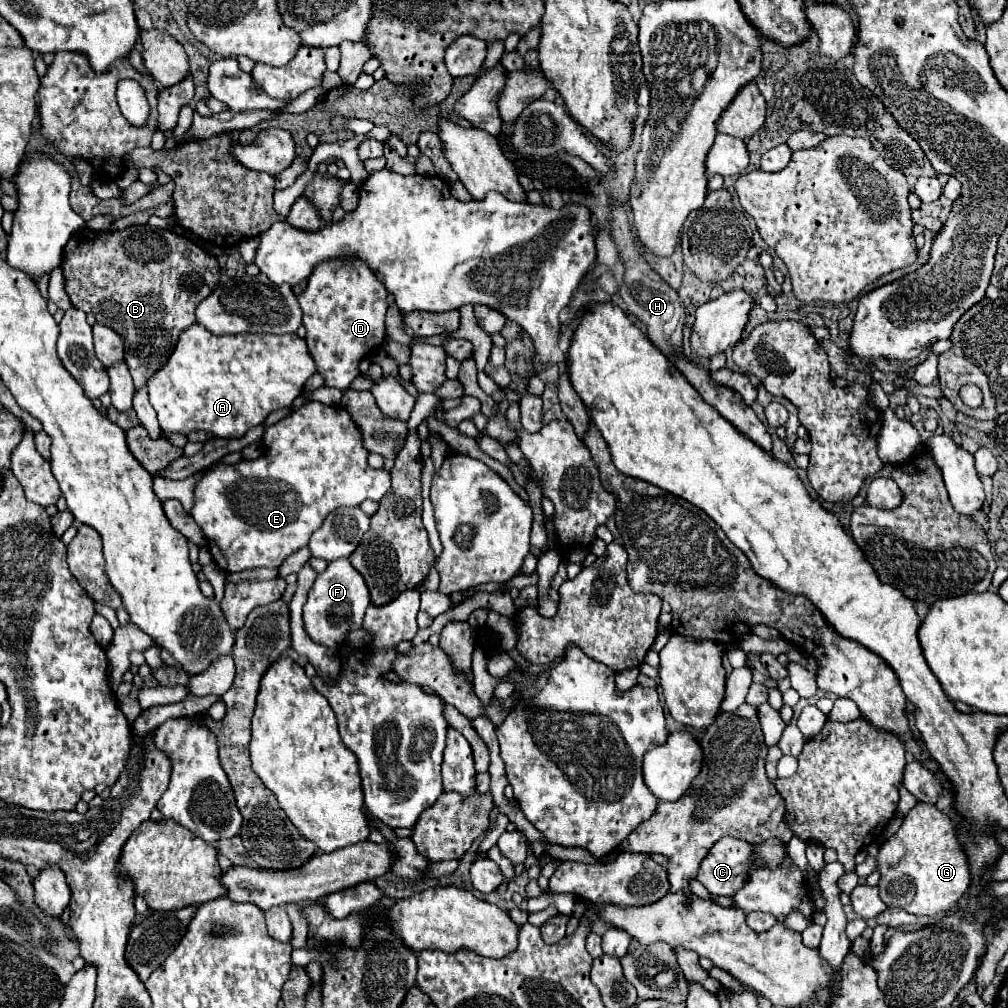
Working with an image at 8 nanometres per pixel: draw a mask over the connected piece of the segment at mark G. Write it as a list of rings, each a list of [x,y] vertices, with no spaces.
[[[917,802],[903,818],[897,834],[885,840],[877,852],[877,870],[881,874],[877,886],[879,896],[887,906],[903,908],[915,916],[949,912],[969,890],[971,874],[967,864],[967,856],[957,842],[949,816],[933,804]]]

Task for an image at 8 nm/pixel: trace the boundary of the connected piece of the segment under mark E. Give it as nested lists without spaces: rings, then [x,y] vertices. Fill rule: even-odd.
[[[309,402],[301,410],[293,410],[287,418],[267,428],[263,444],[265,452],[257,460],[241,460],[237,464],[217,462],[207,468],[193,492],[191,516],[207,536],[215,564],[227,572],[279,568],[293,550],[307,546],[311,534],[321,526],[329,512],[339,506],[359,506],[363,500],[379,502],[391,488],[389,472],[369,466],[369,452],[363,448],[361,432],[343,406]]]

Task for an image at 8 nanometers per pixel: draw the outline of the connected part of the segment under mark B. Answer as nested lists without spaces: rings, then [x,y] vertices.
[[[149,224],[121,232],[79,230],[65,246],[61,270],[73,306],[91,312],[99,324],[121,334],[125,364],[137,388],[145,386],[149,374],[165,364],[179,334],[195,324],[195,308],[219,282],[215,256],[185,236]]]

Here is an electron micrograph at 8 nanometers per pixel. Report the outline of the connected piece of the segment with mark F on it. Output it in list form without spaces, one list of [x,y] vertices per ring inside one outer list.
[[[337,558],[325,568],[325,572],[317,576],[317,580],[309,590],[307,602],[303,606],[305,632],[315,644],[321,644],[327,648],[341,648],[349,632],[359,630],[363,626],[363,616],[369,604],[371,604],[369,590],[361,574],[353,570],[349,558]]]

